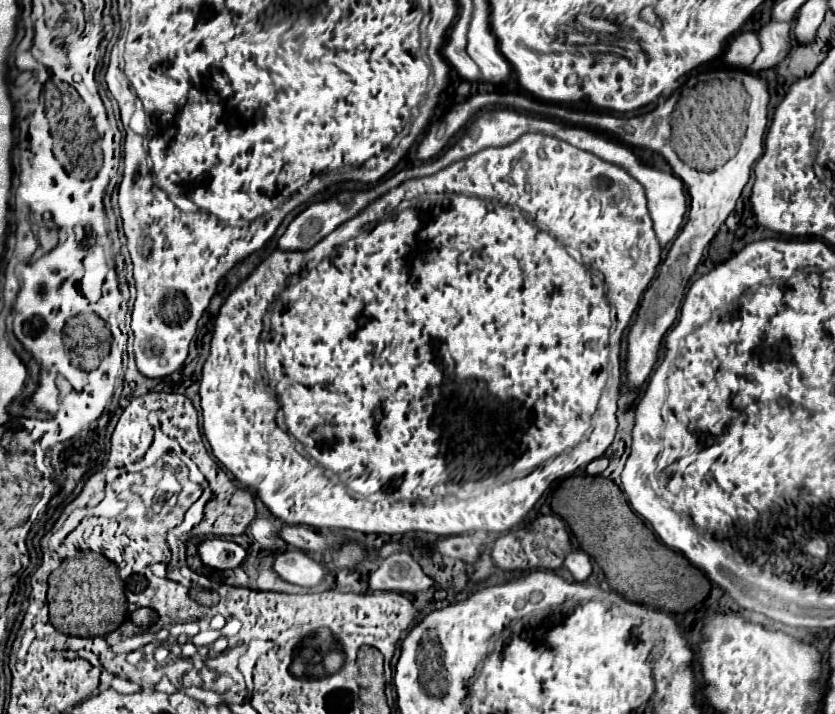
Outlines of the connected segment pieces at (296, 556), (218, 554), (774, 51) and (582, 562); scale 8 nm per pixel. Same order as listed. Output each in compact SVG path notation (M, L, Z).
M298 549L278 555L274 561L274 569L284 581L304 587L320 585L326 577L326 569L318 561L314 561L308 553Z
M208 539L202 541L202 545L198 547L200 559L204 561L204 565L212 567L212 569L236 569L244 563L246 559L246 549L242 549L238 543L230 541L230 539Z
M768 21L760 31L760 43L762 43L762 51L758 53L758 57L754 59L754 63L750 65L750 71L762 71L762 69L770 69L774 65L778 65L790 51L790 27L792 21Z
M580 549L570 553L570 557L564 561L564 565L566 565L566 569L572 573L572 577L576 581L588 581L588 577L592 575L590 557L584 551L580 551Z

